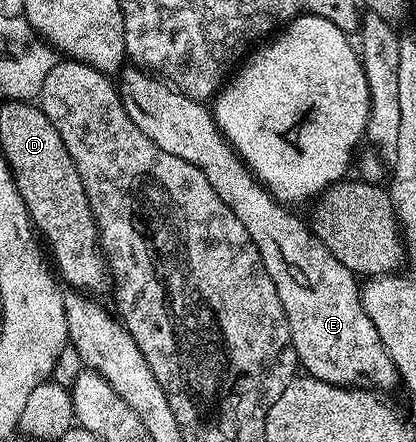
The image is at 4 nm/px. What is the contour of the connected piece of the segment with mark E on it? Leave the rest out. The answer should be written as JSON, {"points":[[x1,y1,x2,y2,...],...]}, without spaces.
{"points":[[126,65,118,75,117,87,126,113,133,119,134,125,146,137,153,138,161,150,169,150,169,154,177,154,177,158,185,158,193,166,200,168,209,178,209,186,217,190,221,202,241,218,241,222,253,238,267,273,273,278,277,292,285,306,287,321,291,327,291,341,304,373,316,376,330,384,344,386,366,386,371,390,391,388,400,383,399,371,391,361,387,348,381,342,381,334,377,334,377,326,369,318,363,305,361,284,357,276,350,272,329,252,329,247,321,242,312,225,294,216,288,205,278,201,254,176,250,168,243,163,239,153,232,148,217,127,212,111,202,102,189,98,183,92,170,85,166,80,136,65]]}

